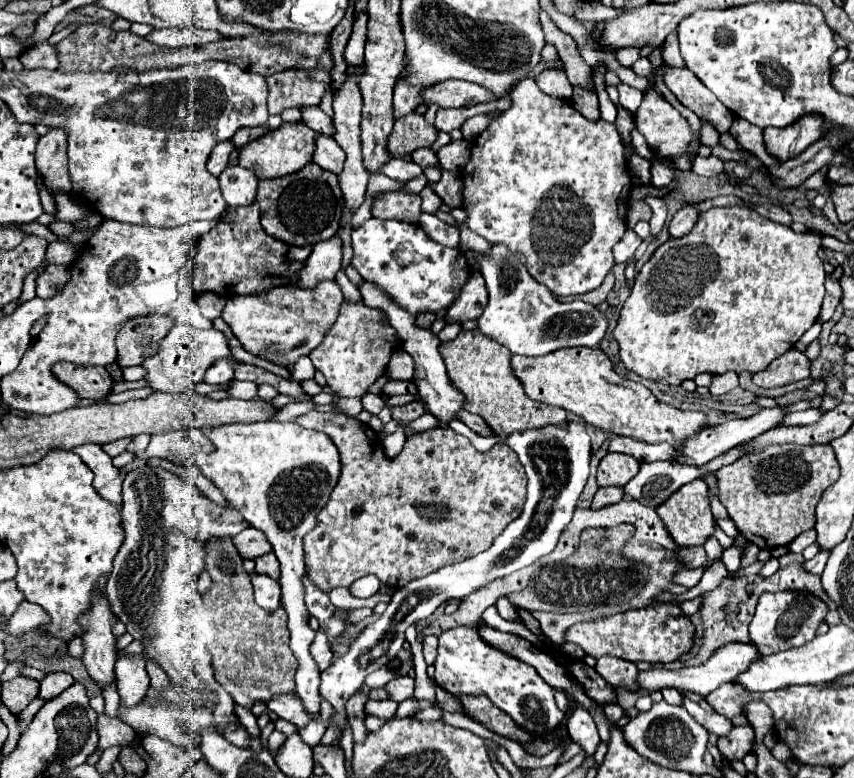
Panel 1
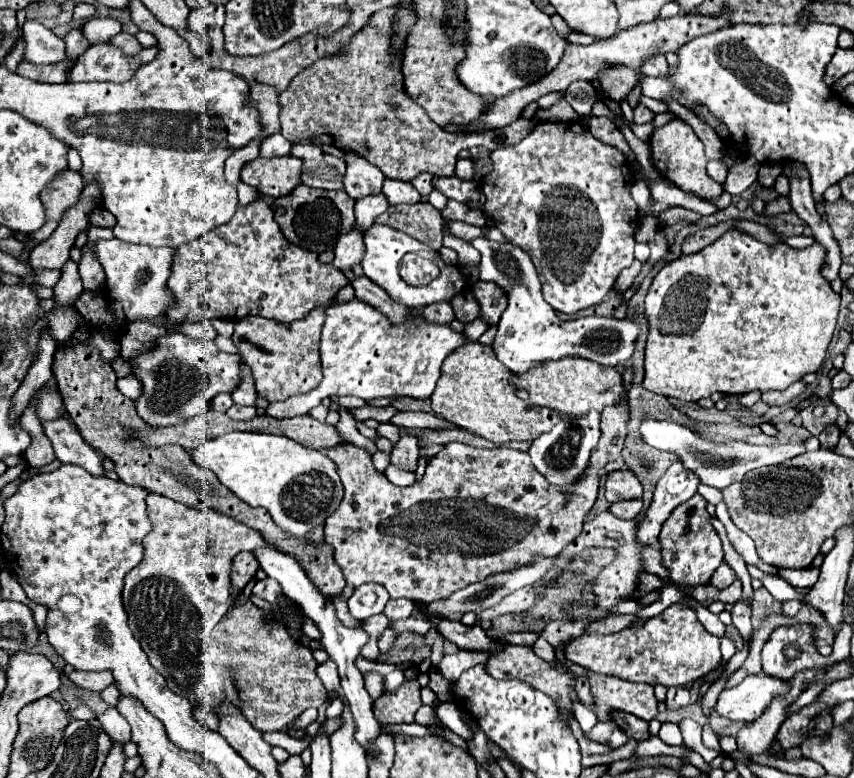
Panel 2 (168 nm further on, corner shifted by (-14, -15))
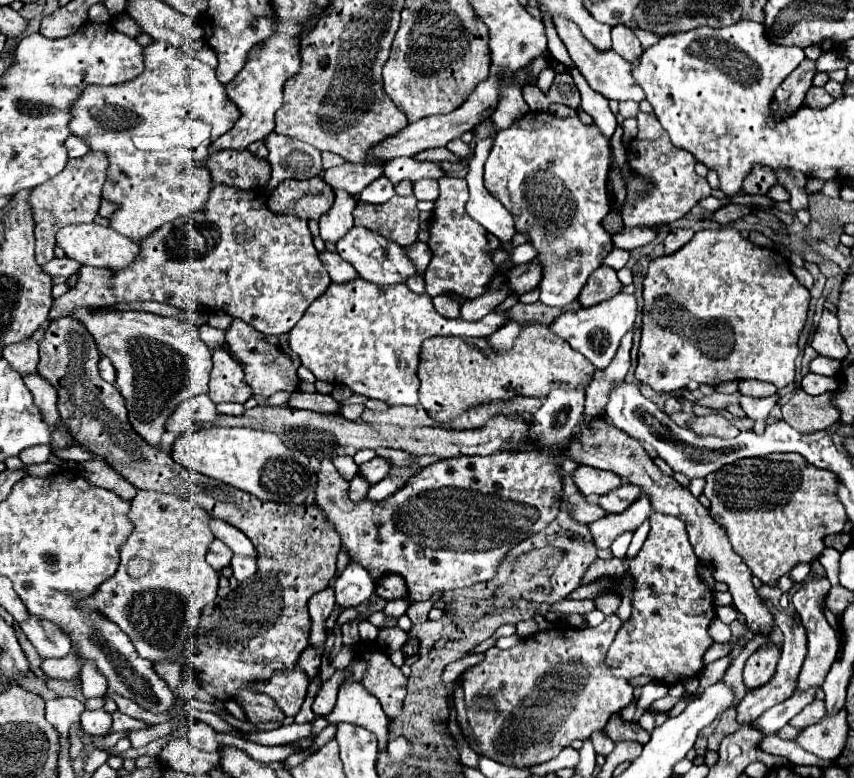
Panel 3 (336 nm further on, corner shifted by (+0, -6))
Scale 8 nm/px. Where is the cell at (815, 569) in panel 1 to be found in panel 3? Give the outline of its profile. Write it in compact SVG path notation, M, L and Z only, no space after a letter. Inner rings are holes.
M768 604L768 610L772 612L774 616L774 624L782 630L784 634L784 644L782 644L782 656L778 660L778 666L776 666L776 672L774 676L760 688L754 688L754 690L748 690L746 696L740 700L738 708L736 708L736 722L740 726L748 724L748 722L754 722L756 718L760 718L768 708L784 702L786 698L790 698L790 694L796 690L796 684L798 684L798 676L800 676L800 670L802 670L802 662L806 658L806 630L798 624L794 624L794 620L788 616L788 614L782 614L780 610L776 610L772 604Z

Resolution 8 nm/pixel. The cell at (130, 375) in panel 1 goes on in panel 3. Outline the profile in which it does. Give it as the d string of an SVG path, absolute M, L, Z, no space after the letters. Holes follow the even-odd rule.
M102 356L98 368L100 368L100 376L102 376L106 382L114 384L114 380L116 380L116 372L114 372L114 366L110 364L110 360L108 360L106 356Z

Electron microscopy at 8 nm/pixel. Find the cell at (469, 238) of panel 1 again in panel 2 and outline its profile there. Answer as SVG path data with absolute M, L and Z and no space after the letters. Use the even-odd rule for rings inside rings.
M444 233L442 245L450 247L450 249L454 249L458 253L458 257L460 257L458 263L464 263L464 265L478 265L480 263L480 253L470 243L466 243L464 239L458 239L454 235Z

